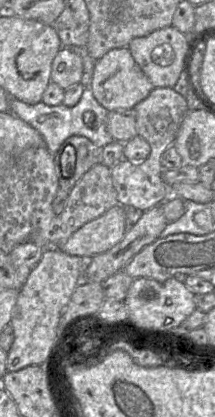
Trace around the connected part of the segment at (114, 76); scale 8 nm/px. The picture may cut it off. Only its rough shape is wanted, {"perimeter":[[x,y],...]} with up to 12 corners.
{"perimeter":[[127,47],[95,61],[90,88],[108,111],[154,88]]}

